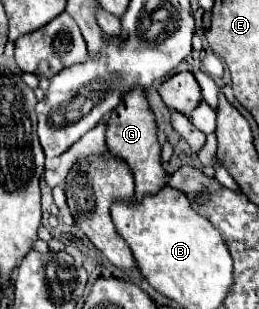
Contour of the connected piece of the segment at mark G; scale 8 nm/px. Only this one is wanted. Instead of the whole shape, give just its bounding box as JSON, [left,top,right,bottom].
[106,89,166,201]

